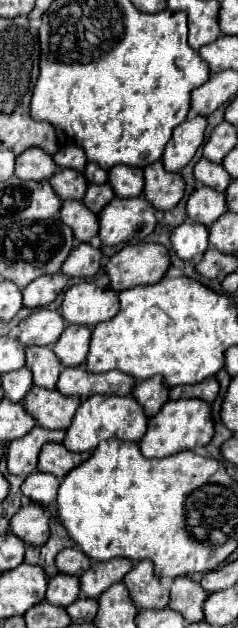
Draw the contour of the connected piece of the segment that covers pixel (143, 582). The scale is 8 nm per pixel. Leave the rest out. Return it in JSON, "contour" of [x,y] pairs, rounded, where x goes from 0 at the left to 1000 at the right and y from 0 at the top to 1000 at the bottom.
{"contour":[[[592,892],[517,924],[584,971],[693,968],[710,962],[710,939],[676,933],[634,892]]]}

